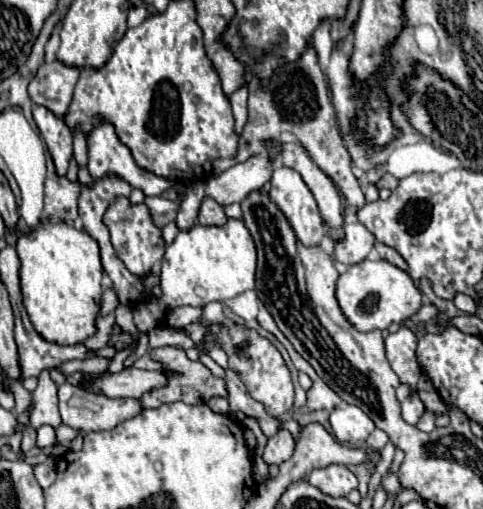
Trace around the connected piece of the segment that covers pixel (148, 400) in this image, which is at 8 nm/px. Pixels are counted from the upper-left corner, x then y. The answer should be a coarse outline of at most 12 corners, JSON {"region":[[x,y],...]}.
{"region":[[152,348],[178,376],[140,398],[144,408],[204,404],[224,394],[224,380],[184,350]]}

